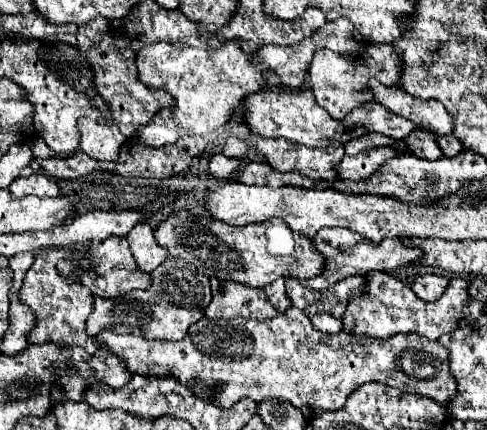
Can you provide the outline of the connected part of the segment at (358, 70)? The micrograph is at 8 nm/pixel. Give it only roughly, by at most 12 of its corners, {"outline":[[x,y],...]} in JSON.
{"outline":[[390,44],[354,54],[318,50],[308,74],[316,102],[342,120],[374,100],[370,78],[400,86]]}

